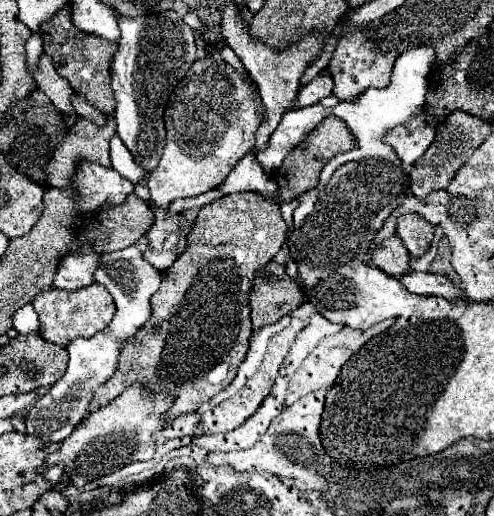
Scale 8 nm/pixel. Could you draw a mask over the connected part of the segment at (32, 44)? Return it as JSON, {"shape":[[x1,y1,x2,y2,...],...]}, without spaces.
{"shape":[[32,32,32,36,26,40,26,54,28,54,28,70,34,72,34,64,38,64,38,56,42,54,42,38,40,32]]}

